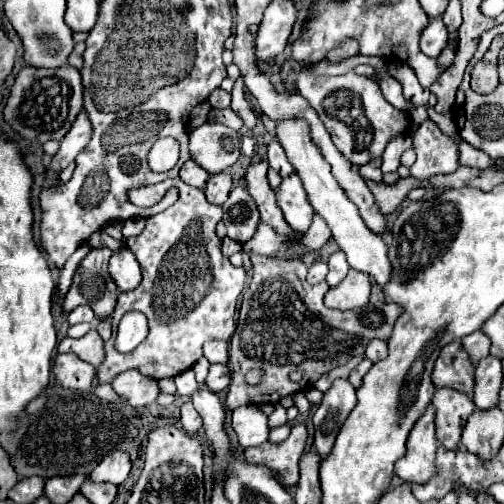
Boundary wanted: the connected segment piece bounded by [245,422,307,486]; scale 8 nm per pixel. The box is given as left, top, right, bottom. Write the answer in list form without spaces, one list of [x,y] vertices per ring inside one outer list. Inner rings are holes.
[[[299,422],[291,428],[291,434],[285,442],[263,442],[257,448],[247,448],[245,458],[249,464],[269,468],[283,486],[295,486],[299,482],[299,460],[305,450],[305,440],[307,428],[303,422]]]

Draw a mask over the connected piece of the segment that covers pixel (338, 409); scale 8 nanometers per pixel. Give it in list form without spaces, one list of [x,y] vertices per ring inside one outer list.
[[[337,380],[325,394],[319,408],[313,414],[315,438],[313,448],[319,456],[327,456],[335,444],[335,438],[355,408],[355,388],[347,380]]]

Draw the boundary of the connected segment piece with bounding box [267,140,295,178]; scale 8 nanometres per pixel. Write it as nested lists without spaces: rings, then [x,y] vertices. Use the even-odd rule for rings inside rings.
[[[273,140],[273,142],[267,146],[267,162],[269,162],[269,166],[271,166],[273,170],[279,172],[281,178],[287,178],[287,176],[295,174],[295,172],[293,172],[293,166],[289,164],[289,160],[287,160],[287,156],[285,156],[285,150],[281,148],[281,144],[279,144],[277,140]]]

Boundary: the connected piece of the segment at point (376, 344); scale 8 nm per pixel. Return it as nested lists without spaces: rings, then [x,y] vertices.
[[[371,340],[367,350],[365,350],[365,356],[371,360],[371,362],[379,362],[387,356],[387,342],[385,340]]]

